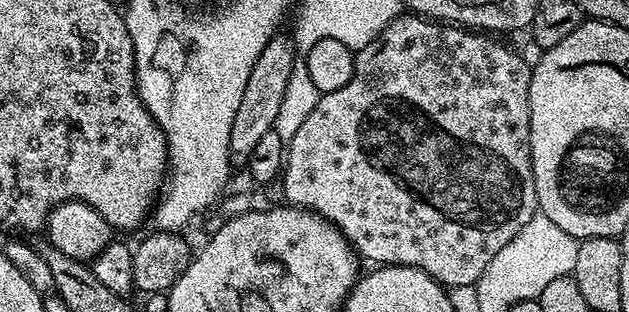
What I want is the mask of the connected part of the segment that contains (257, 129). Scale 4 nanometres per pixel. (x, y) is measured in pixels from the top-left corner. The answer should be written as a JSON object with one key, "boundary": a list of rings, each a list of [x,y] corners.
{"boundary":[[[282,35],[272,37],[261,55],[257,55],[257,63],[253,63],[253,71],[249,71],[249,83],[245,83],[245,91],[241,91],[241,104],[233,115],[233,127],[229,133],[229,151],[236,166],[246,166],[249,155],[253,155],[253,146],[261,139],[261,135],[276,128],[275,120],[283,109],[283,100],[287,97],[294,69],[295,49],[290,39]]]}

